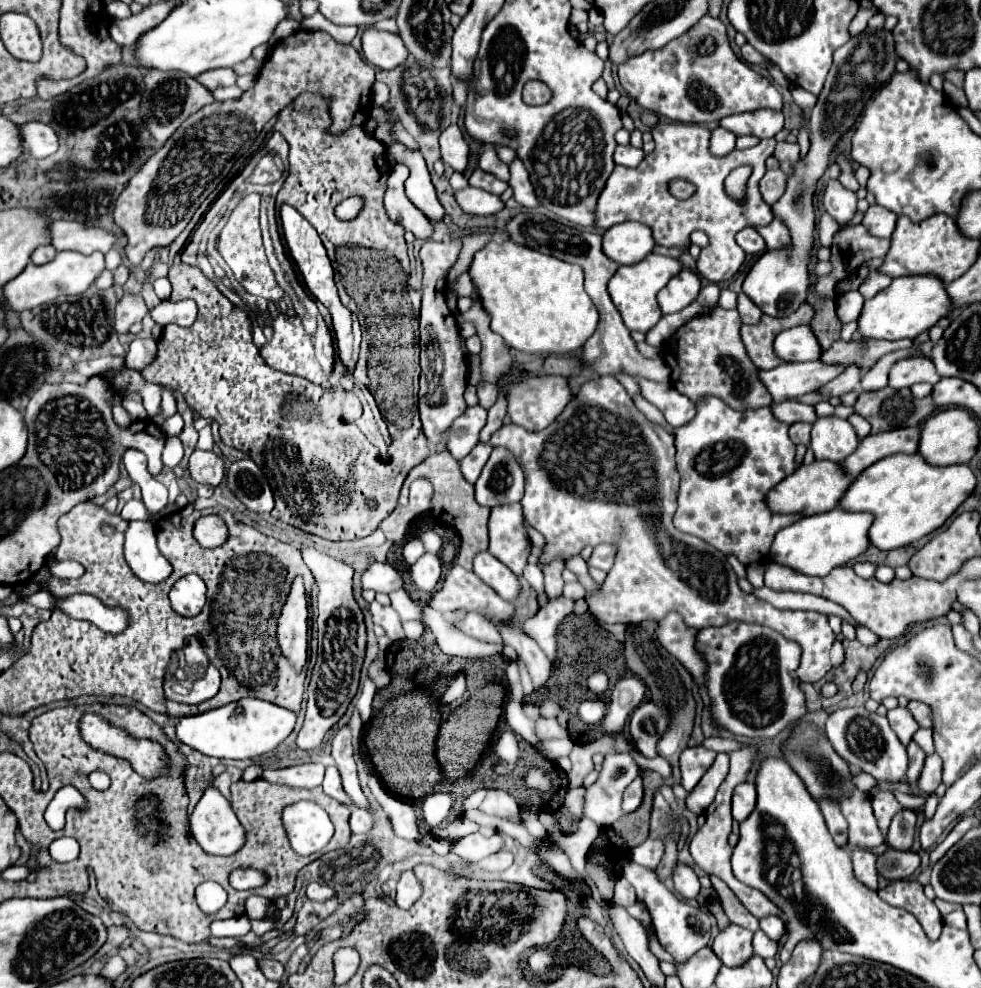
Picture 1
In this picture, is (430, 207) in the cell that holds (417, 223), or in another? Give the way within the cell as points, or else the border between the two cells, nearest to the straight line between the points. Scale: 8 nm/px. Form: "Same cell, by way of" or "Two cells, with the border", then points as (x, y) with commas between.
Two cells, with the border (397, 162), (405, 163), (410, 168), (410, 176), (404, 183), (407, 198), (434, 223)

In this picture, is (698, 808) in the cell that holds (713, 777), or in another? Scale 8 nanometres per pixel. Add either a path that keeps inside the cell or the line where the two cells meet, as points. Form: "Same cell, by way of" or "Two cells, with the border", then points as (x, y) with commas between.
Same cell, by way of (701, 797)

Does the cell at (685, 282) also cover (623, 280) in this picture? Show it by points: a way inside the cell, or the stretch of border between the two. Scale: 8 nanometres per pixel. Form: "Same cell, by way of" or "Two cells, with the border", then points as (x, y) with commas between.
Two cells, with the border (664, 315), (657, 300), (658, 293), (669, 283), (669, 280), (671, 280), (672, 277), (678, 276), (684, 269)

